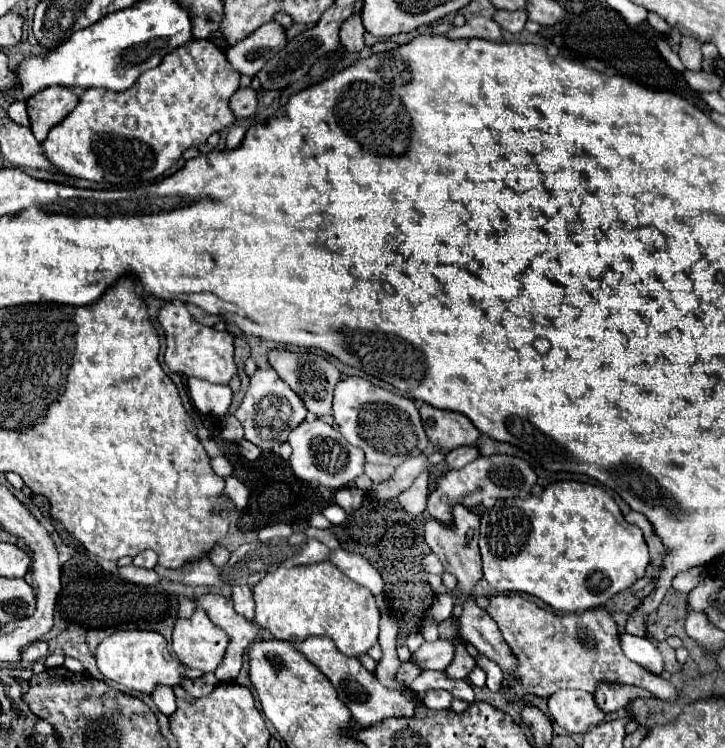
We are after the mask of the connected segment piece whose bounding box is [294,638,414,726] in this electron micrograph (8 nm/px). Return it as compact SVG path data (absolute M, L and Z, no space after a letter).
M306 638L302 642L294 642L294 648L304 654L336 688L338 698L346 704L346 708L352 712L352 718L358 726L372 726L382 722L390 716L410 716L414 714L414 704L396 690L386 690L378 684L376 676L368 672L358 658L346 658L330 638Z

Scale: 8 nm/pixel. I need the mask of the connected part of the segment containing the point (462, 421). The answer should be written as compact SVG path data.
M422 404L420 416L426 434L436 448L454 450L466 444L474 444L480 436L476 426L464 414L438 410L430 404Z

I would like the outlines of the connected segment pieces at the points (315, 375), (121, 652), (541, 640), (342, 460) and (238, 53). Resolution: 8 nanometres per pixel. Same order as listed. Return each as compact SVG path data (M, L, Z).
M270 350L268 354L270 366L278 372L278 376L302 398L304 406L316 414L316 416L326 416L332 410L332 390L336 386L336 382L342 378L342 374L338 372L338 368L320 358L320 356L312 356L312 354L302 354L302 352L294 352L294 350Z
M124 630L108 636L96 648L96 662L106 680L112 680L116 684L122 684L130 690L138 690L144 694L150 694L158 684L178 686L182 676L188 678L202 676L200 670L190 670L178 664L168 652L166 638L154 630Z
M498 594L490 598L490 606L486 608L486 612L496 620L506 644L518 658L516 680L502 682L508 690L508 696L510 688L516 696L528 692L542 698L548 698L560 688L580 688L586 692L594 692L594 686L600 680L606 680L640 686L668 702L676 698L676 688L668 680L644 670L640 664L634 664L622 654L618 626L606 608L556 616L554 612L538 608L534 602L522 598L520 594Z
M322 420L302 422L290 432L290 444L292 444L292 456L288 460L292 472L302 482L308 482L312 486L326 486L330 490L340 490L344 486L350 486L356 476L364 472L364 454L356 446L350 446L346 438L330 424Z
M268 22L246 36L236 46L226 48L226 60L242 76L254 78L256 72L286 46L286 32L280 24Z

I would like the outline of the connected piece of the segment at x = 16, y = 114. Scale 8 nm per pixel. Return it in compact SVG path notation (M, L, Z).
M16 101L8 108L10 119L19 125L29 127L30 122L25 102Z

